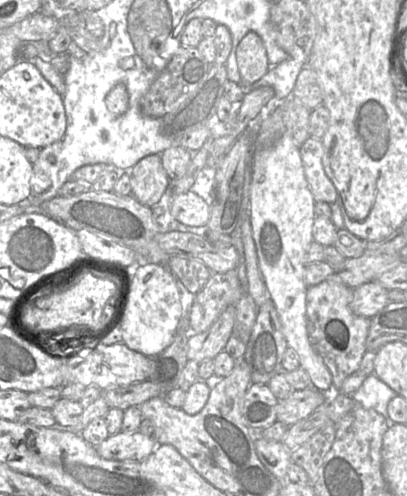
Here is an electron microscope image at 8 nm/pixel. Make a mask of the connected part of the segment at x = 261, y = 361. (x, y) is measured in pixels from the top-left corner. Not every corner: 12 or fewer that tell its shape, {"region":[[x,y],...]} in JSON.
{"region":[[274,303],[259,307],[243,360],[251,382],[283,371],[287,341]]}

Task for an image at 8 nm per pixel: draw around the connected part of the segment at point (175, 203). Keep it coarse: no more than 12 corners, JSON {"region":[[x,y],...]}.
{"region":[[190,190],[173,197],[169,212],[178,222],[206,227],[206,201]]}

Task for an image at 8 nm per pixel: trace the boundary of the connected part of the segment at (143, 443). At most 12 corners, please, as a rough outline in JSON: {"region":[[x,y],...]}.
{"region":[[138,431],[109,435],[96,446],[108,460],[140,461],[158,443]]}

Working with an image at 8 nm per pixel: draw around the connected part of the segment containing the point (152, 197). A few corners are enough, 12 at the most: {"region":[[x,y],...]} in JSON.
{"region":[[160,154],[129,171],[131,195],[148,207],[170,183]]}

